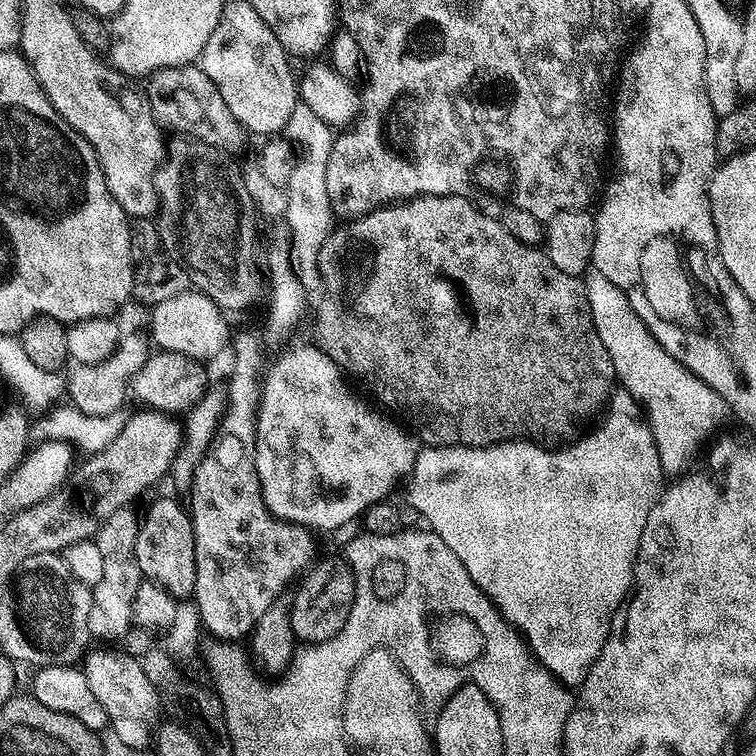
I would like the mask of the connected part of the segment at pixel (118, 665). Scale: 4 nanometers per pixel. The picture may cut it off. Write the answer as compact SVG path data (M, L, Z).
M100 648L102 649L91 649L82 660L82 671L86 674L90 690L106 710L111 733L130 749L147 749L151 745L153 733L162 720L160 714L164 711L164 704L160 694L150 682L140 661L119 648Z

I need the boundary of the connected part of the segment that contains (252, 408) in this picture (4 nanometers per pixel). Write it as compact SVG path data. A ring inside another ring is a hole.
M244 332L240 337L233 339L230 344L230 352L232 356L232 382L226 387L226 395L228 397L228 410L225 412L223 419L220 420L220 427L216 429L216 435L212 438L210 450L201 461L198 462L196 472L193 474L192 486L190 489L190 497L192 496L192 504L190 503L190 515L192 518L192 529L194 530L194 560L196 562L196 590L194 593L195 604L200 611L200 622L205 629L208 628L213 633L213 637L222 639L226 642L240 640L242 636L247 637L255 628L258 618L262 618L262 614L266 614L266 610L270 607L270 602L274 602L274 598L278 598L278 594L282 594L289 587L288 584L292 578L301 570L301 572L311 563L312 554L316 550L316 544L312 541L313 533L309 529L304 528L301 524L290 524L286 520L278 520L269 512L262 498L262 490L258 482L258 470L256 469L256 414L260 407L260 397L262 395L262 368L260 366L262 360L260 358L260 344L251 336L250 333Z

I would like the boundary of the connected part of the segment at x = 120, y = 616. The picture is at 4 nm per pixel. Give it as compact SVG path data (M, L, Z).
M131 507L118 510L114 514L110 514L110 518L104 521L100 526L100 531L96 533L94 539L98 550L102 554L102 582L91 585L92 589L92 605L90 606L90 622L88 623L89 637L102 640L100 642L108 642L104 640L119 640L126 634L126 630L134 627L132 611L134 610L134 594L138 594L138 586L141 582L140 571L138 570L138 562L134 554L134 542L136 541L136 531L138 529L138 516L132 513Z

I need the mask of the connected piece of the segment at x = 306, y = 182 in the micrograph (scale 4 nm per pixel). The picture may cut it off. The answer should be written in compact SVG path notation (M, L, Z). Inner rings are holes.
M297 102L290 114L290 122L286 122L283 135L302 149L302 157L297 161L297 168L292 172L292 181L286 189L288 201L284 204L284 216L293 232L290 236L293 244L292 263L296 266L296 273L305 293L319 293L322 277L318 266L318 254L326 238L334 231L330 194L326 194L326 162L330 158L334 129L332 125L322 122L322 118L318 118L318 114L310 110L310 106Z

